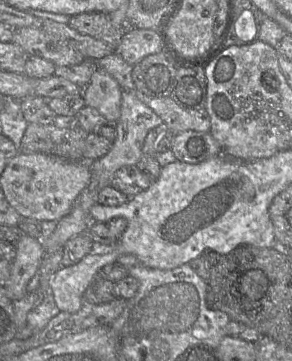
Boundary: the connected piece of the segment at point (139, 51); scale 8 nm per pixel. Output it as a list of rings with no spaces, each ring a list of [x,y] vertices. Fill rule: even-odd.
[[[129,27],[115,52],[127,63],[134,66],[142,58],[161,50],[161,40],[156,29]]]

